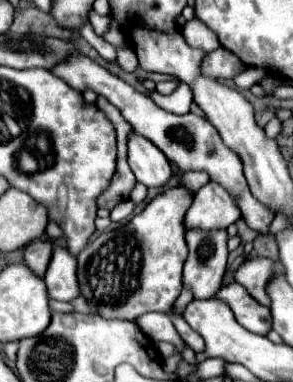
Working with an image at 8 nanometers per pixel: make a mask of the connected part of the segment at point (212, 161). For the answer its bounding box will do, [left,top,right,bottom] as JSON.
[51,54,275,236]

